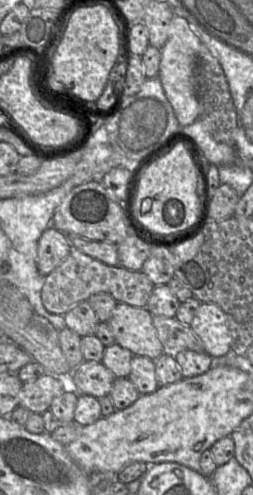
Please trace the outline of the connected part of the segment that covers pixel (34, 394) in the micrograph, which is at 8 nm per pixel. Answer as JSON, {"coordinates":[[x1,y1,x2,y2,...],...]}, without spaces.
{"coordinates":[[44,374,33,381,23,383,20,392,20,405,31,413,42,414,50,410,54,398,64,392,62,382,57,379,60,374]]}

